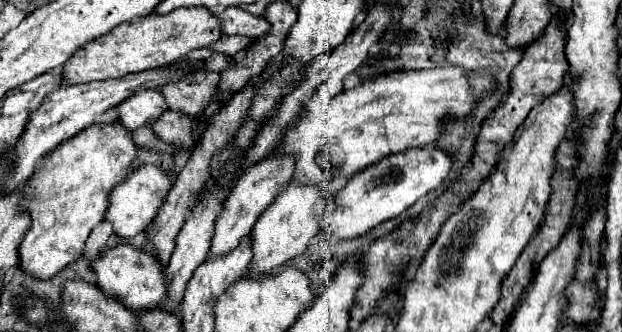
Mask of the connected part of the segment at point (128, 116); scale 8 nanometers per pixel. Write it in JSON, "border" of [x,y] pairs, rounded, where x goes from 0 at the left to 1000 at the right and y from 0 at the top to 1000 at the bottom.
{"border":[[[232,274],[206,292],[206,304],[193,310],[190,358],[206,389],[222,389],[232,377],[244,377],[264,334],[270,334],[270,310],[254,274]]]}

